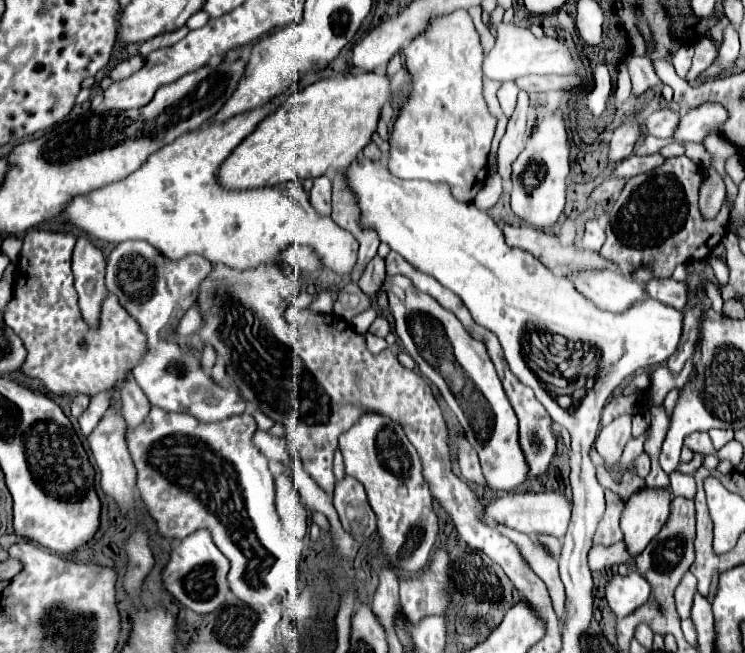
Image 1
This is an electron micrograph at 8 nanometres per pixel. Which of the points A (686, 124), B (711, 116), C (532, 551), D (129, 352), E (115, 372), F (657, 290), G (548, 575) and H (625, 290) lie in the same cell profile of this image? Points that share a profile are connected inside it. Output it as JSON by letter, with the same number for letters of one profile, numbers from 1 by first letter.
{"A":1,"B":1,"C":2,"D":3,"E":3,"F":4,"G":2,"H":5}

